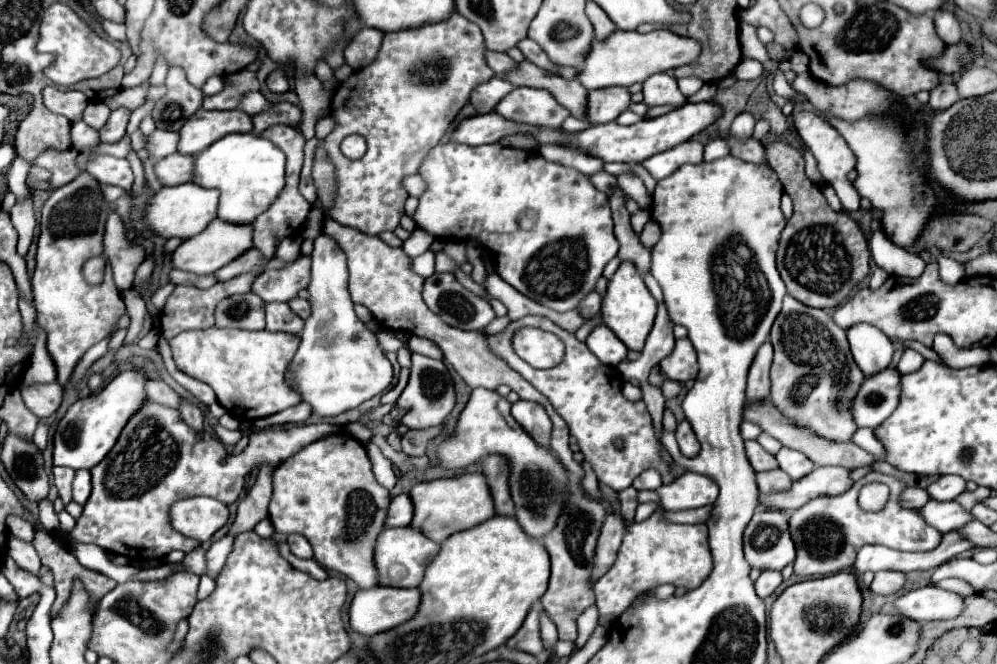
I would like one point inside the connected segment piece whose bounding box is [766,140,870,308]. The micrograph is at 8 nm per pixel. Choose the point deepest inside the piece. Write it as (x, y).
(823, 255)

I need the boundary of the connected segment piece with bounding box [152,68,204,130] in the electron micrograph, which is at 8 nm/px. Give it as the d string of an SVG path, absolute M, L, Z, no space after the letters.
M170 68L166 78L168 94L156 104L152 118L156 128L180 130L182 124L202 106L202 90L190 86L186 72L182 68Z

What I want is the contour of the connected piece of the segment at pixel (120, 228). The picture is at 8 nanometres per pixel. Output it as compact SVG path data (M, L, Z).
M112 212L108 216L108 222L106 222L102 258L106 258L114 270L116 286L120 290L132 288L136 268L144 262L146 250L144 250L144 246L130 242L126 238L126 228L124 228L124 224L116 212Z

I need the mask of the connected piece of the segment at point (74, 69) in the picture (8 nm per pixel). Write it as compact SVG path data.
M56 2L44 12L42 24L40 24L40 38L36 44L38 52L44 54L54 54L54 62L44 70L44 74L54 82L54 84L76 84L86 78L96 78L112 70L120 62L120 50L100 38L70 6Z

